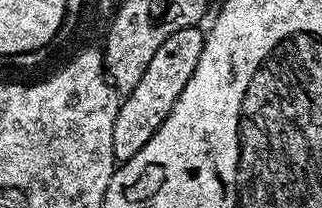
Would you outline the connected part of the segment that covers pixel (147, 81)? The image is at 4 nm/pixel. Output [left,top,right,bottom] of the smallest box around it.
[112,27,206,162]

